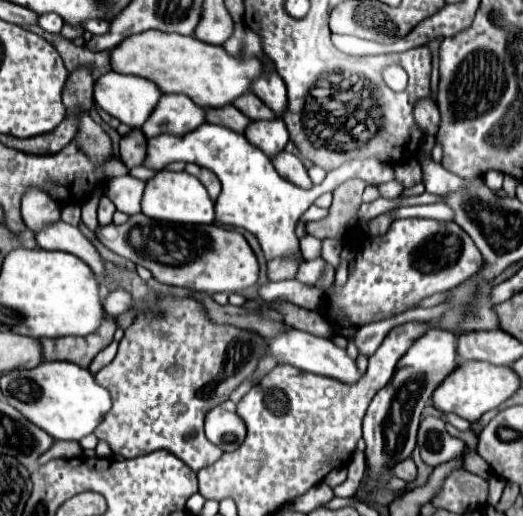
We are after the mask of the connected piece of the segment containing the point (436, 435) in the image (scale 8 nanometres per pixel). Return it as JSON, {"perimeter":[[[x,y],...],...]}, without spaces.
{"perimeter":[[[423,417],[417,443],[421,447],[421,459],[431,467],[459,459],[465,447],[461,439],[447,433],[445,421],[439,417]]]}

